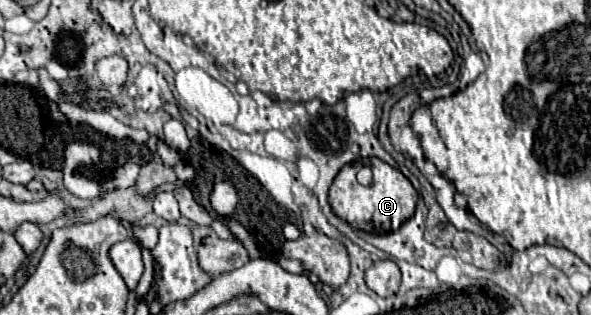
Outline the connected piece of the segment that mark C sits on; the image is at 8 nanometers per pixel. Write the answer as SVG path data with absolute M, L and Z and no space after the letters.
M372 158L372 172L374 172L374 182L372 186L362 186L356 180L356 172L360 168L360 162L354 166L344 166L338 176L334 178L330 186L330 206L332 210L346 222L350 222L358 230L366 232L390 232L397 230L415 212L418 192L410 184L410 180L398 170L392 168L390 164Z

